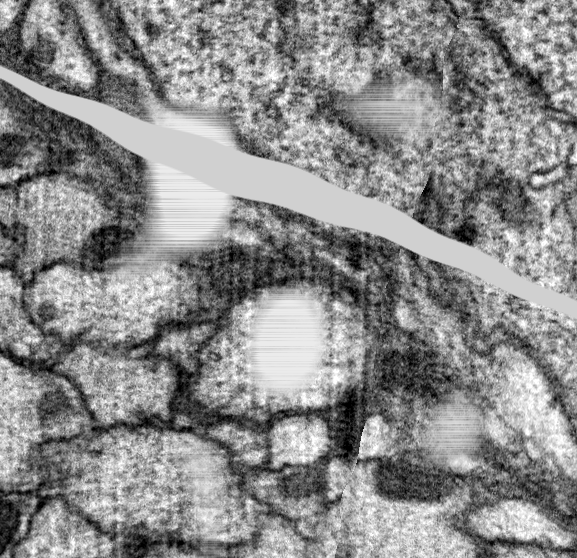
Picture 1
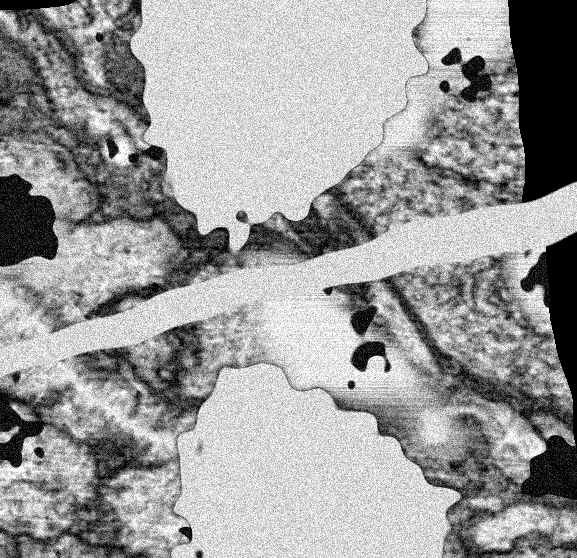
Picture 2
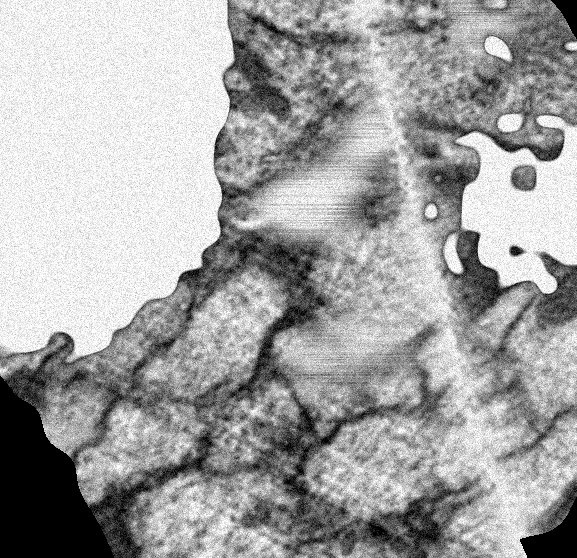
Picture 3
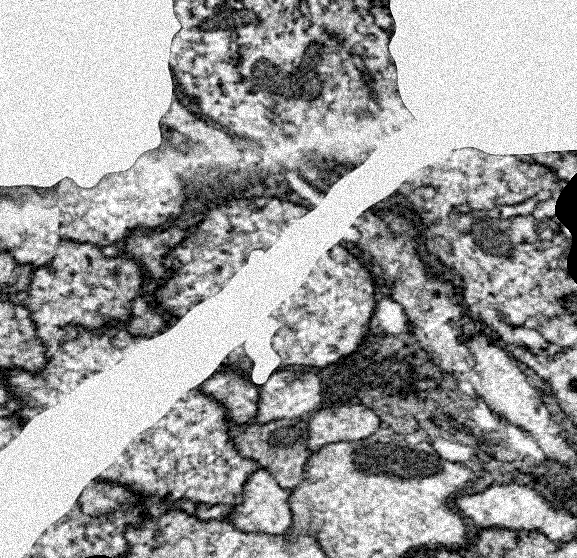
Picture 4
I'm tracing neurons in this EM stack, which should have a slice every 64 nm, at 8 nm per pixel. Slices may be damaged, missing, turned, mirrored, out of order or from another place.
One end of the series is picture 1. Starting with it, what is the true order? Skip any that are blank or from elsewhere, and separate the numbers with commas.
1, 4, 3, 2

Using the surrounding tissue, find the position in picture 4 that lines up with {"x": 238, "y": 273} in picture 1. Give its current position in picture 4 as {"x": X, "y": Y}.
{"x": 209, "y": 184}

